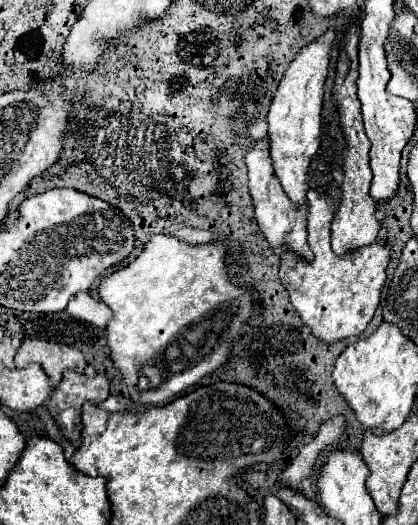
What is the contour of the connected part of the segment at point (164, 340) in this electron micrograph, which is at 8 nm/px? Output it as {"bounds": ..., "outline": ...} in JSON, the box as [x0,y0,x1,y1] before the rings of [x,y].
{"bounds":[98,234,252,406],"outline":[[[158,234],[152,236],[146,244],[144,250],[124,268],[108,274],[106,278],[100,280],[98,284],[98,298],[112,310],[112,318],[106,324],[106,342],[110,348],[110,358],[116,366],[116,370],[120,370],[122,374],[122,384],[124,388],[128,388],[128,398],[138,404],[138,406],[150,406],[150,404],[166,404],[170,400],[174,400],[176,396],[180,396],[182,392],[186,392],[188,388],[196,386],[206,374],[214,372],[218,366],[222,366],[228,360],[230,348],[232,348],[232,338],[236,338],[244,326],[244,322],[250,318],[252,314],[252,298],[250,292],[242,286],[234,286],[228,278],[228,272],[224,268],[224,256],[226,256],[226,246],[224,244],[200,244],[200,246],[192,246],[186,244],[182,240],[178,240],[176,236],[166,236],[166,234]]]}

